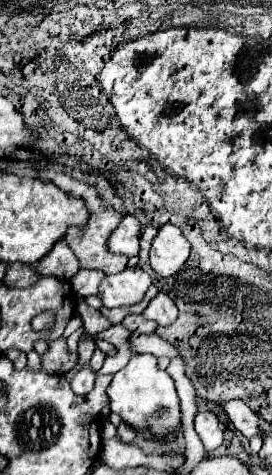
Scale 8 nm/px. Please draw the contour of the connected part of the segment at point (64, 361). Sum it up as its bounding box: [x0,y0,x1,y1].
[42,338,78,374]

